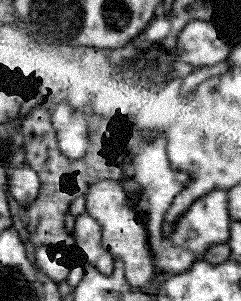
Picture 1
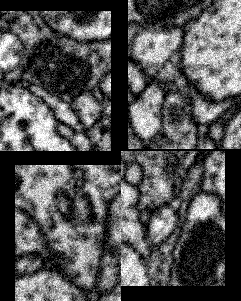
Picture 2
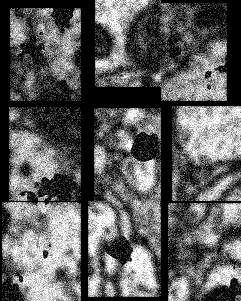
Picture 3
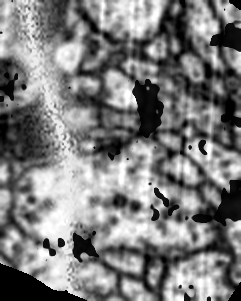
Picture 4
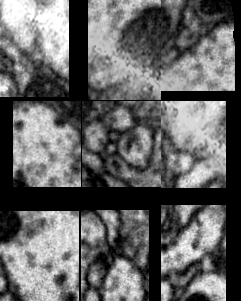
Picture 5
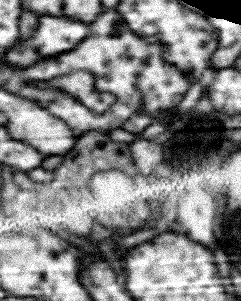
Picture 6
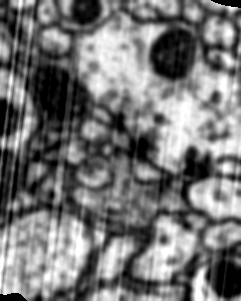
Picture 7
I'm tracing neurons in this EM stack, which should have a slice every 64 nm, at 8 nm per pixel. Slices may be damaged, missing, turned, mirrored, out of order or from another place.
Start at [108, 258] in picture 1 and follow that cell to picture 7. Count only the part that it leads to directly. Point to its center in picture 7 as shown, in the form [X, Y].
[221, 199]

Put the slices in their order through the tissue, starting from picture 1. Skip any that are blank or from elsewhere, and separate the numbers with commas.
1, 6, 2, 4, 3, 5, 7

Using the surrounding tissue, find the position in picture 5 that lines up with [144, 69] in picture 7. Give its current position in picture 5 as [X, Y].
[37, 173]

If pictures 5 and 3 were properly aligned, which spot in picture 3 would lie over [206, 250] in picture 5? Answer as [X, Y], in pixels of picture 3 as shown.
[224, 242]

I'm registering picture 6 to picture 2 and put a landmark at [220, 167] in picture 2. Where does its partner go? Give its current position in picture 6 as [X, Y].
[42, 256]

